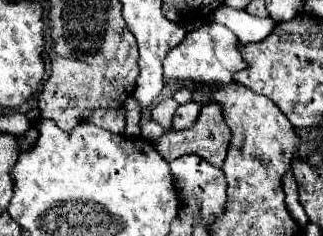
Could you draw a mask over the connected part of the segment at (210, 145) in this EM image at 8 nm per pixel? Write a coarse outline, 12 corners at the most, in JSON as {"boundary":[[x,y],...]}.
{"boundary":[[221,106],[155,140],[167,162],[197,154],[221,168],[229,134]]}

